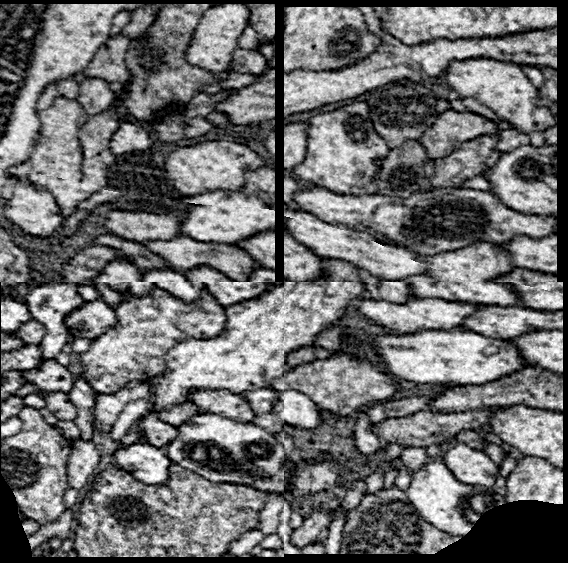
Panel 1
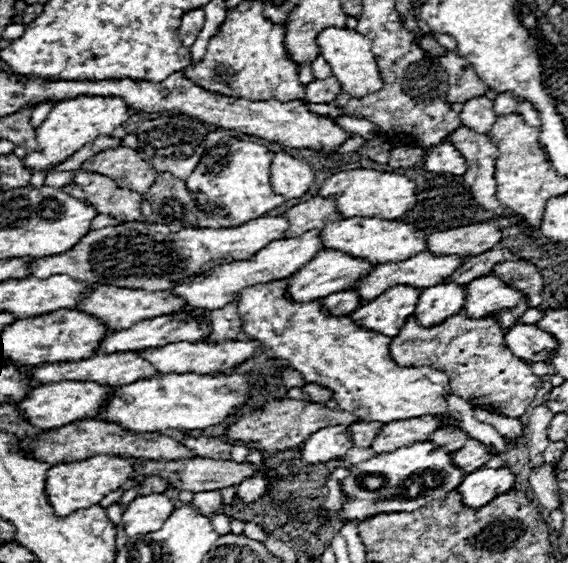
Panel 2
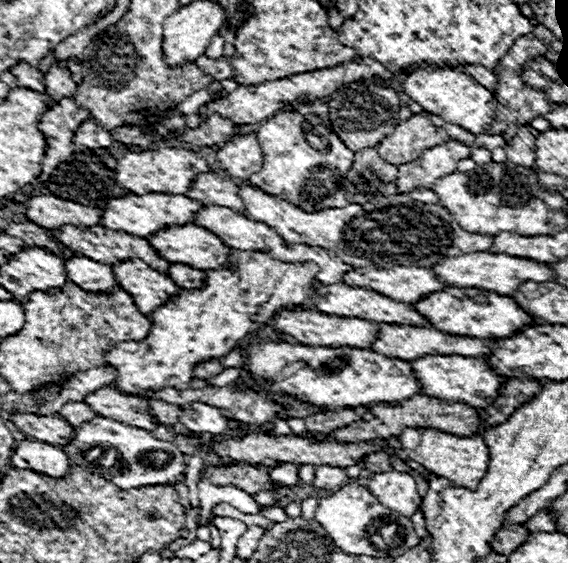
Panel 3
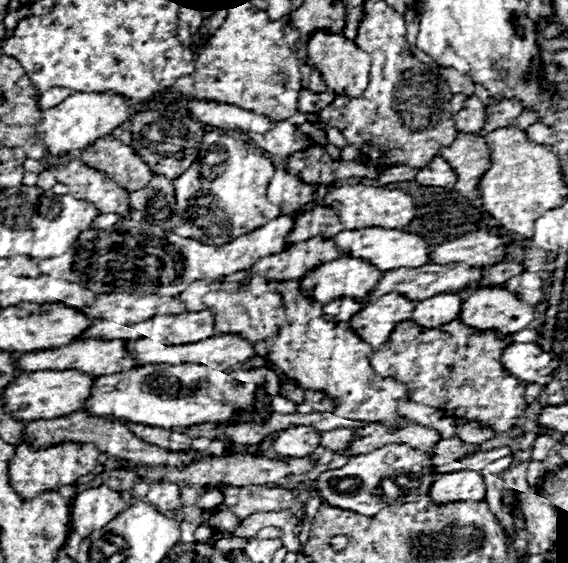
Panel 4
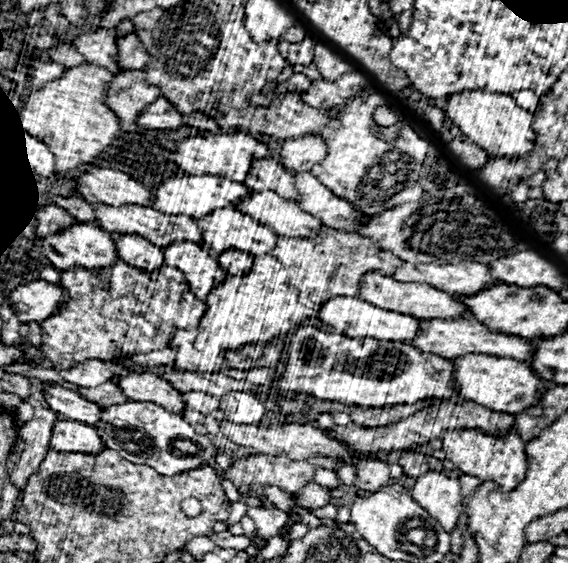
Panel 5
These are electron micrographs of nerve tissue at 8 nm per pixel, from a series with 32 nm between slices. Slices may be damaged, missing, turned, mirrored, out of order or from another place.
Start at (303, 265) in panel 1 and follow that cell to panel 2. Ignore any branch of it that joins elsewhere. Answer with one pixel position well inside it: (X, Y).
(331, 271)

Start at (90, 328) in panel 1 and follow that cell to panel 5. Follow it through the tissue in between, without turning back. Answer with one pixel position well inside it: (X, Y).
(38, 301)

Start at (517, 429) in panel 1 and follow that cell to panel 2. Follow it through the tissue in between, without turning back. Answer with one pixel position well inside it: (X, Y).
(75, 486)

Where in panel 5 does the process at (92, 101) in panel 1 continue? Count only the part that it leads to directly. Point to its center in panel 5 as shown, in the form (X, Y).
(132, 52)

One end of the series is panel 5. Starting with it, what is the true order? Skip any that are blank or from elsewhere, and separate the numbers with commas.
5, 4, 3, 2, 1

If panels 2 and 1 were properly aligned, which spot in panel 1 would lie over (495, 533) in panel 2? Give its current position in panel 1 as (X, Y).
(132, 507)

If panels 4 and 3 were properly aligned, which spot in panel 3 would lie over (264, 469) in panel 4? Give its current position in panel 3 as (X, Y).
(232, 445)

